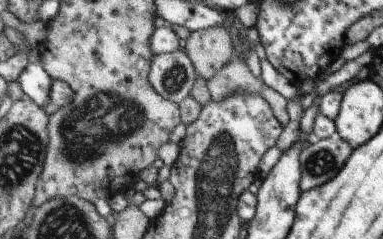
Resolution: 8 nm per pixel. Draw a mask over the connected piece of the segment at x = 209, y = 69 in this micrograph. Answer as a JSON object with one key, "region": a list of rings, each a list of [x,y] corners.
{"region":[[[223,25],[191,32],[185,48],[198,75],[206,80],[236,57],[230,31]]]}

